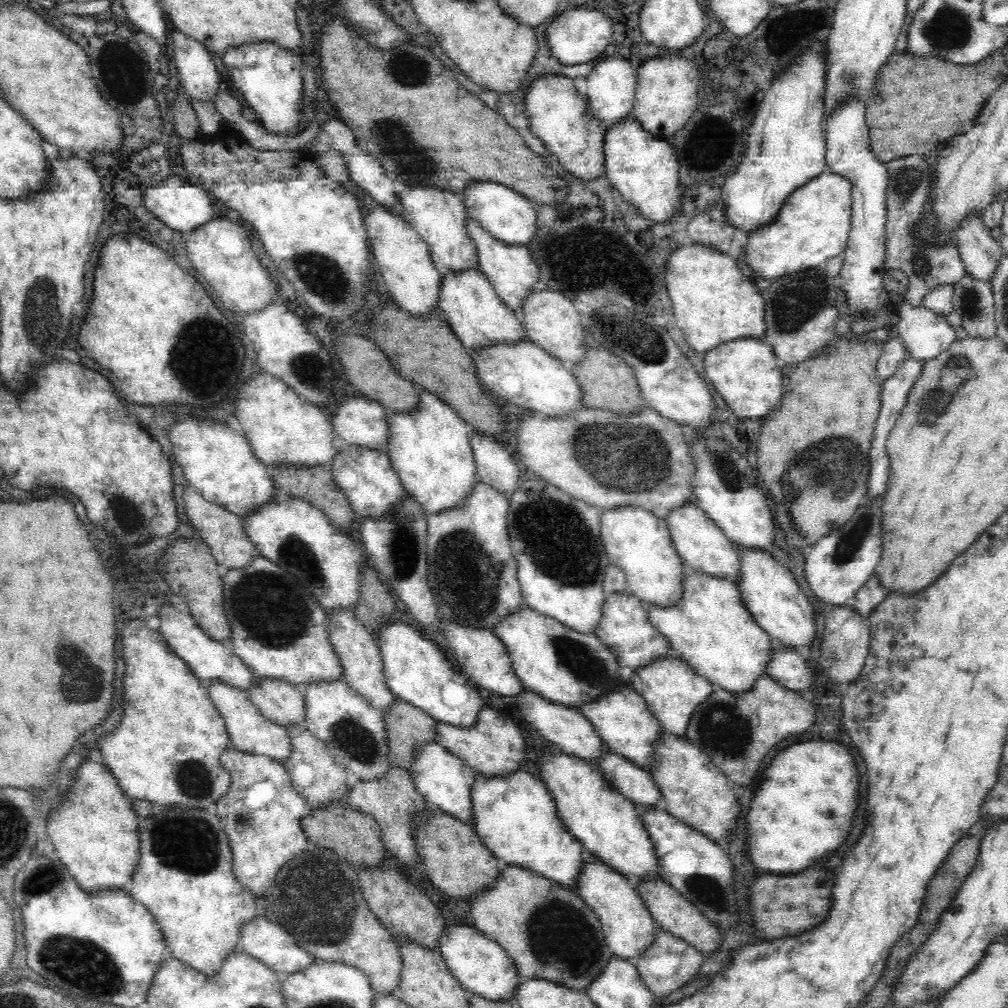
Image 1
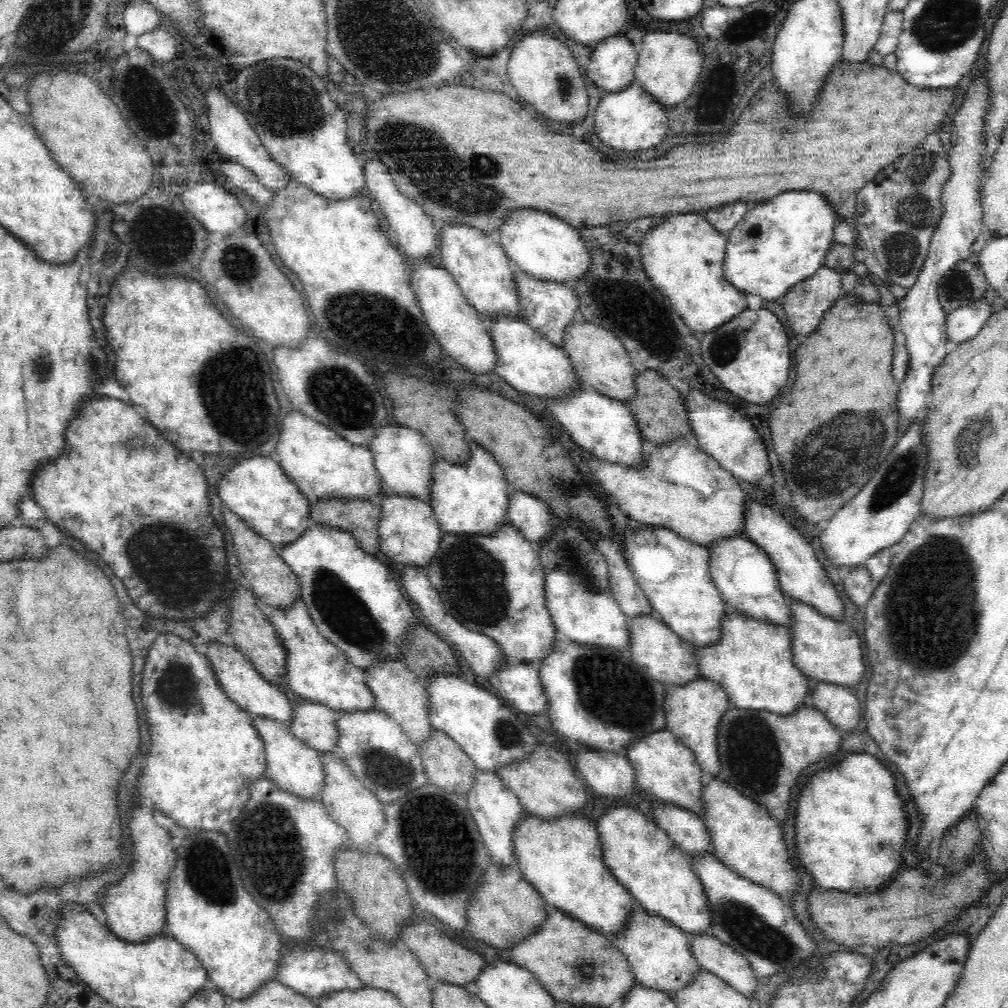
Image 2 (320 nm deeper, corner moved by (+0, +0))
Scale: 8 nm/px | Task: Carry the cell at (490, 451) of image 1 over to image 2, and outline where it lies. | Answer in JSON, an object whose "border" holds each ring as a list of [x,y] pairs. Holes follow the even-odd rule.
{"border":[[[511,490],[510,493],[507,512],[509,524],[516,527],[533,545],[541,543],[552,524],[548,505],[530,494]]]}

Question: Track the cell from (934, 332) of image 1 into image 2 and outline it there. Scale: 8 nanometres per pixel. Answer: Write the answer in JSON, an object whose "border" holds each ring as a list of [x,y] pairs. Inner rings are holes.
{"border":[[[985,298],[974,300],[960,309],[947,314],[945,328],[947,338],[960,344],[980,332],[986,321],[993,315],[992,301]]]}

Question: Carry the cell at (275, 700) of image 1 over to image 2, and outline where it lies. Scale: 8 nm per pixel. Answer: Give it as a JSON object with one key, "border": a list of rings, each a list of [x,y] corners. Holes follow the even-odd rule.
{"border":[[[304,702],[293,708],[289,728],[296,738],[321,754],[336,752],[339,740],[337,740],[335,720],[338,715],[322,704]]]}

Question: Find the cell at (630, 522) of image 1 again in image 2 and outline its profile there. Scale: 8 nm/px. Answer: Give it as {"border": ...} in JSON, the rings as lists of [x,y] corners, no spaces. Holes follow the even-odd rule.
{"border":[[[654,526],[630,532],[622,547],[628,569],[661,622],[693,648],[718,643],[721,620],[730,609],[710,576],[709,549],[667,528]]]}

